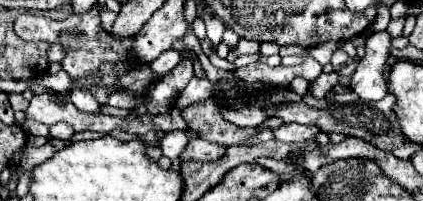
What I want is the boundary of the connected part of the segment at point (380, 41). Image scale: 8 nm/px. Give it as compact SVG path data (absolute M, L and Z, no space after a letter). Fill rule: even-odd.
M379 31L367 37L367 53L357 63L357 69L347 83L349 91L357 93L361 101L379 101L387 93L385 67L389 59L391 37L387 31Z

